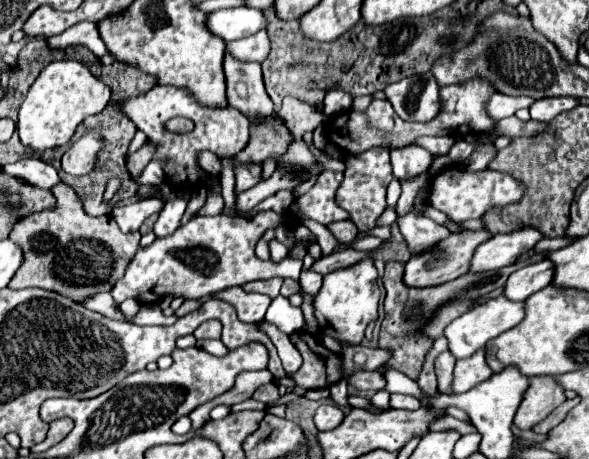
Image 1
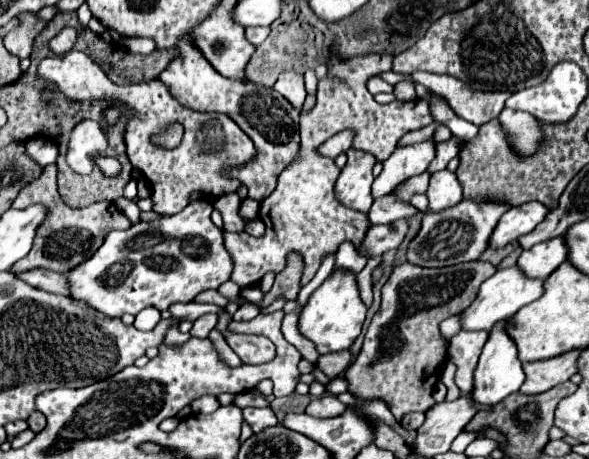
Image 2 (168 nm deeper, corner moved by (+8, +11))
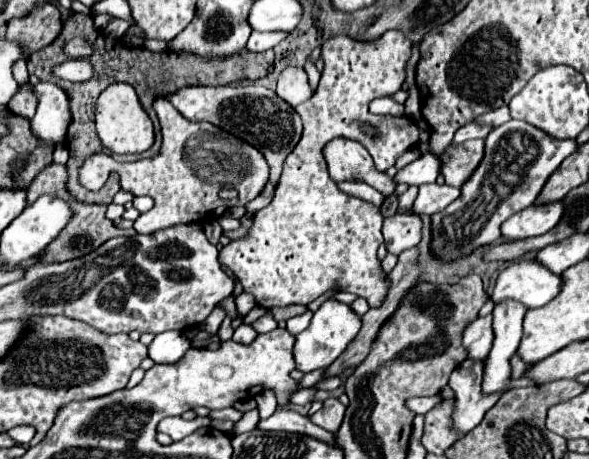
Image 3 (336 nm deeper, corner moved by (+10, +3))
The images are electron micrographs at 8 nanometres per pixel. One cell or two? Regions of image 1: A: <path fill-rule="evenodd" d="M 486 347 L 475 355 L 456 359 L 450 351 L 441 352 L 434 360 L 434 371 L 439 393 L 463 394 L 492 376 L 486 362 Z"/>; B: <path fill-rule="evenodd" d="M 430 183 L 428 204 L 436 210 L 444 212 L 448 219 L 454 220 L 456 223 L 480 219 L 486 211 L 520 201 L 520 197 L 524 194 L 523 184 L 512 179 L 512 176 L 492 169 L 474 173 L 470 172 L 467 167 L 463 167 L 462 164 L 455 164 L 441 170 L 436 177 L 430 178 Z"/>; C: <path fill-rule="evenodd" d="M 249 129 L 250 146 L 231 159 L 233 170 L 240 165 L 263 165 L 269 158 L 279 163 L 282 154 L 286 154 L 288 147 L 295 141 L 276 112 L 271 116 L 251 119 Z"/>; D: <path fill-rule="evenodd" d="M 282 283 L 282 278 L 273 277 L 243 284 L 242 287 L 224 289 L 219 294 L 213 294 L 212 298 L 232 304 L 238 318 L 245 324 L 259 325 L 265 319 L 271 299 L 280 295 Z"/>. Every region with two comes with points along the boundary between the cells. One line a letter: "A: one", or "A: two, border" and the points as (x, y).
A: two, border (457, 359), (452, 368), (451, 382), (451, 389), (455, 393)
B: one
C: one
D: two, border (240, 287), (248, 292), (263, 293), (270, 299)

